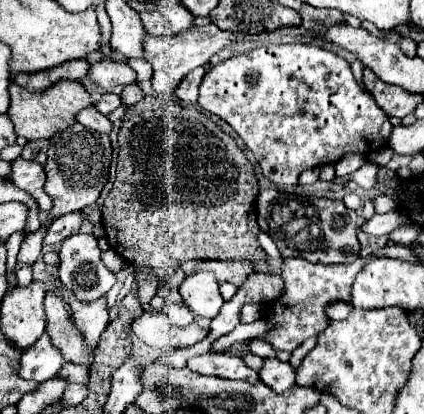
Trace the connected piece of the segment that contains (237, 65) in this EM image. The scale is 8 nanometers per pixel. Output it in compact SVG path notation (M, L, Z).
M298 42L280 46L264 44L212 66L202 78L198 104L234 128L270 182L294 186L306 168L320 168L326 162L334 164L350 152L370 154L386 144L392 124L372 98L372 94L360 90L344 58L324 48Z

